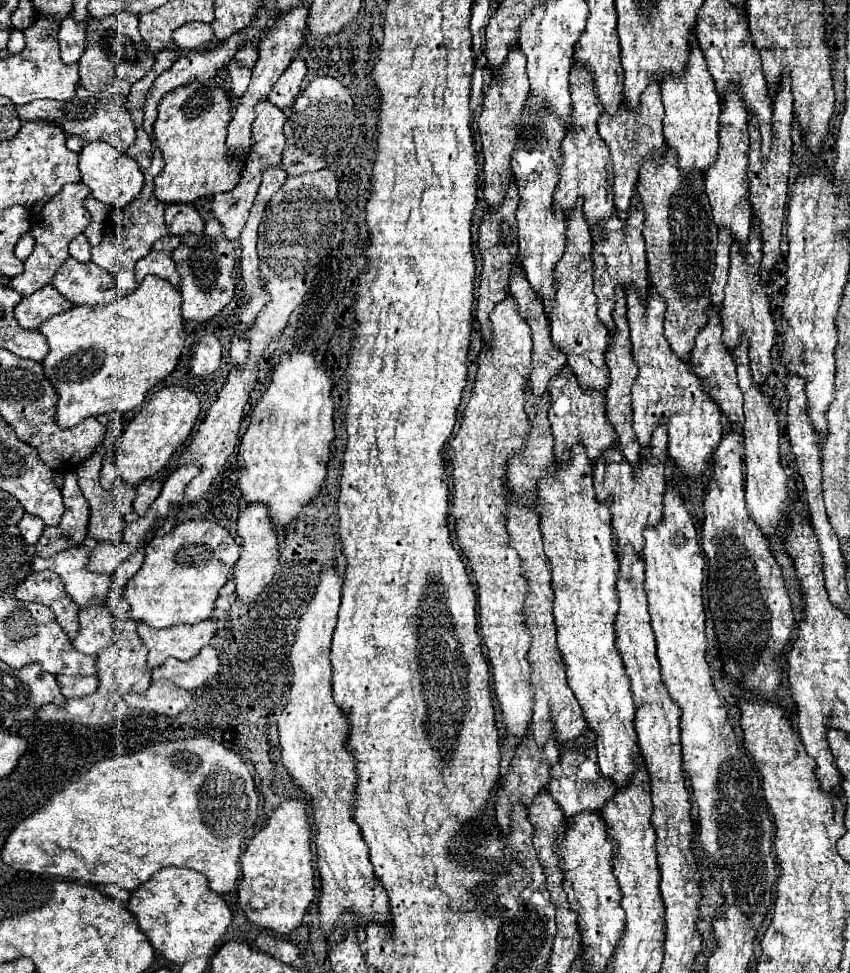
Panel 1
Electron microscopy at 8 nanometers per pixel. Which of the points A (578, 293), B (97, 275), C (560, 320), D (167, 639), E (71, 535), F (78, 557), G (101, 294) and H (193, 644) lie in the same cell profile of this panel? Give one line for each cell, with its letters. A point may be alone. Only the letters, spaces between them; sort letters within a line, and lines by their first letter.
A C
B G
D H
E
F

